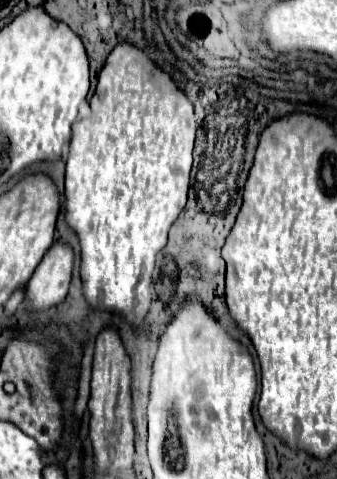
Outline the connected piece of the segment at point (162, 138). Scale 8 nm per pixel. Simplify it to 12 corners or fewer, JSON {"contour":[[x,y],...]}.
{"contour":[[119,42],[73,124],[87,302],[141,324],[193,104]]}

